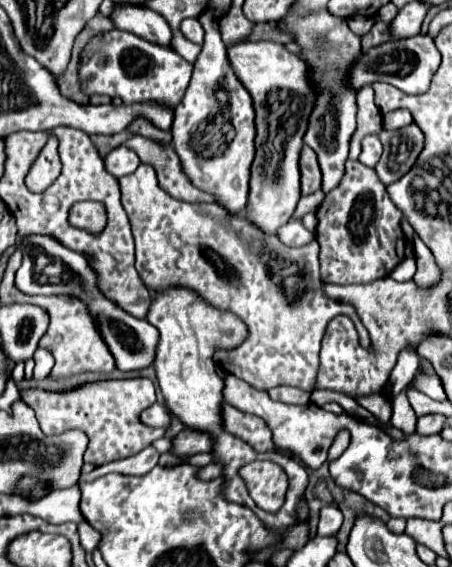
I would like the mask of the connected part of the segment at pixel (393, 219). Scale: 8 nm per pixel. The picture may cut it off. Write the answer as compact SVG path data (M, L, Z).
M349 159L341 183L325 195L317 211L319 225L315 235L321 245L321 279L335 285L353 285L371 283L391 275L401 263L407 243L399 225L401 217L401 211L389 199L375 169Z

